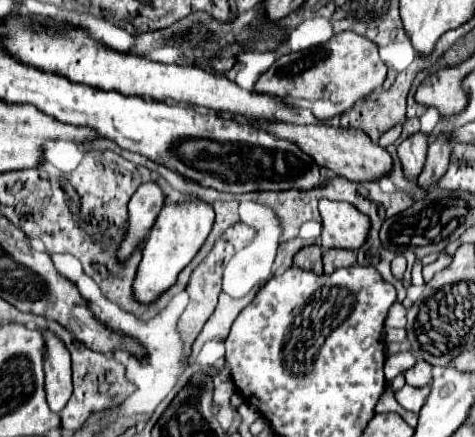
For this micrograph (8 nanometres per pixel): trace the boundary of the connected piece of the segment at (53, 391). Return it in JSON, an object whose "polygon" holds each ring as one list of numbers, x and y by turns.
{"polygon":[[45,331,45,345,47,345,47,357,45,357,45,393,47,403,51,411,61,413,61,409,67,405,73,383,71,383,71,357,67,347,57,339,53,333]]}

